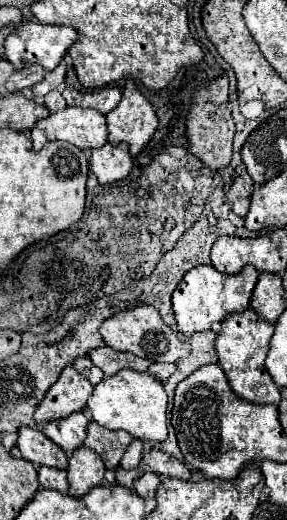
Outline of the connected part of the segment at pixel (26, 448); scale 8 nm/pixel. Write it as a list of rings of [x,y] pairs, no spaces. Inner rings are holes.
[[[22,426],[18,430],[18,448],[22,456],[36,466],[50,466],[58,470],[68,468],[66,452],[62,452],[62,448],[58,448],[52,440],[46,440],[38,428]]]

